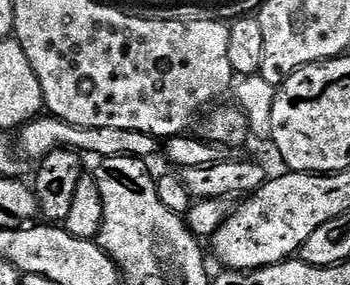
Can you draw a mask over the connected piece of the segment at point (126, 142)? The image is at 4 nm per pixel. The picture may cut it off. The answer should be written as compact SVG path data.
M39 115L17 130L16 145L21 156L30 163L39 163L57 149L81 151L83 154L95 153L95 158L98 159L137 157L139 160L151 159L150 157L160 151L159 140L144 132L120 131L120 127L76 127L49 115Z

